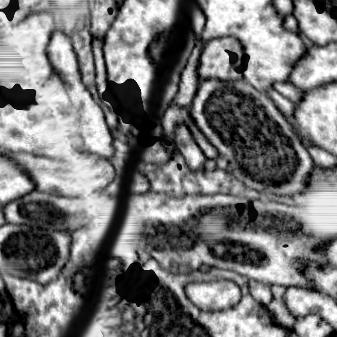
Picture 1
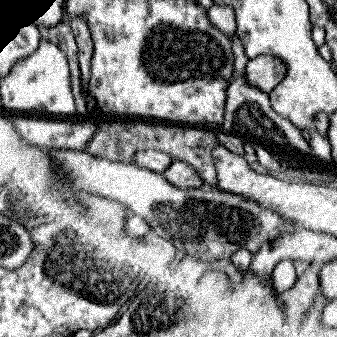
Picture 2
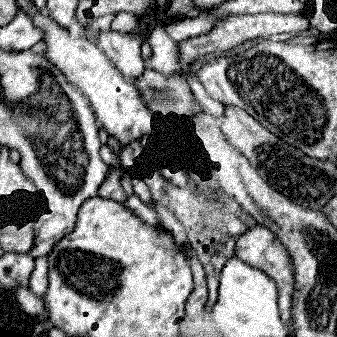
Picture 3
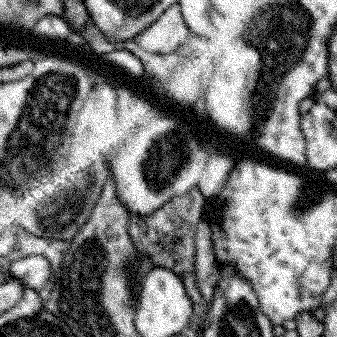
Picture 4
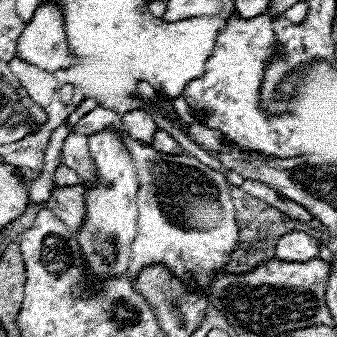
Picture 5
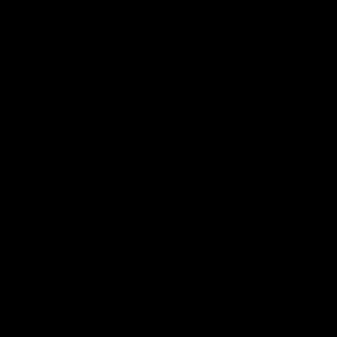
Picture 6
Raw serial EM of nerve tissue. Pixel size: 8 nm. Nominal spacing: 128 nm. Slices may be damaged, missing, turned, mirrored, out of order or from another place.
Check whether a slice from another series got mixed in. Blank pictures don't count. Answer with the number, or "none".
none

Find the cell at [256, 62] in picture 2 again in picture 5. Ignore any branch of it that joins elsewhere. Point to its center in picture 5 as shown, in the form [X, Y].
[251, 0]

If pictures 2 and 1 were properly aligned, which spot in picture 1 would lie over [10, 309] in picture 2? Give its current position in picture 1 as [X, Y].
[46, 330]

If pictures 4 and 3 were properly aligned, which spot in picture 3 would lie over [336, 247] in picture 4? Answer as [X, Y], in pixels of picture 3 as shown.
[63, 320]

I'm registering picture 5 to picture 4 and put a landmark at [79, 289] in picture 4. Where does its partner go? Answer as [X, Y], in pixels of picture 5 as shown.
[250, 319]

